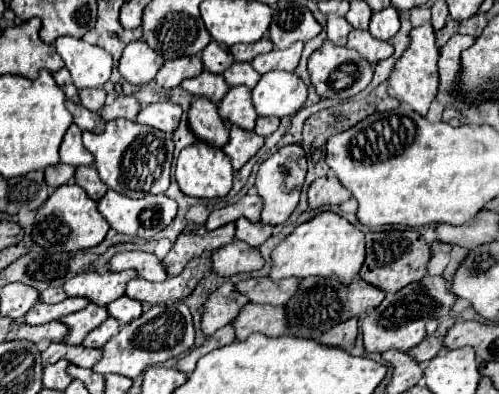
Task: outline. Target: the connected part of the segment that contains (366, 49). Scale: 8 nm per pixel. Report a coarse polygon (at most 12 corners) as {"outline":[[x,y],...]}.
{"outline":[[351,30],[347,46],[371,64],[393,54],[389,42]]}

